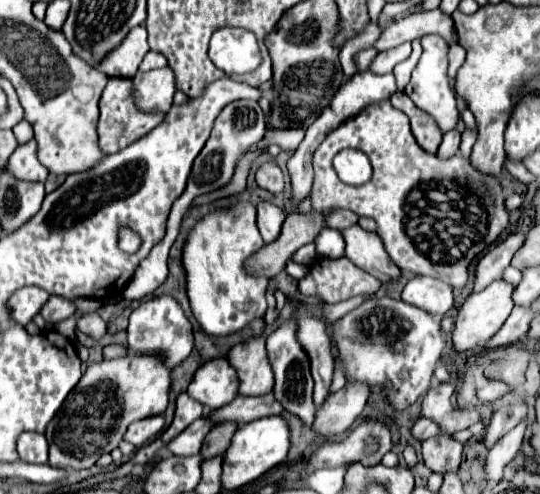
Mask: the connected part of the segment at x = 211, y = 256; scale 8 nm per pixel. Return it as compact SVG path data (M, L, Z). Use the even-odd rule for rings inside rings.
M250 201L230 203L226 209L216 209L204 215L188 233L184 249L182 249L182 267L186 271L186 293L190 299L190 307L202 329L210 335L228 335L250 321L258 319L266 313L266 279L252 279L244 271L246 257L254 255L264 245L262 235L256 227L256 207Z

